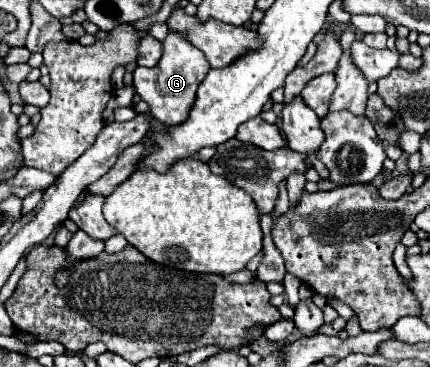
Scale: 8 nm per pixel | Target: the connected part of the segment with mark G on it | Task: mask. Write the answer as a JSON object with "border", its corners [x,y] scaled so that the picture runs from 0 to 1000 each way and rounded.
{"border":[[[393,87],[379,109],[379,153],[365,180],[328,185],[319,180],[309,196],[309,229],[328,272],[347,283],[347,311],[388,343],[426,338],[453,283],[458,240],[486,196],[486,169],[467,136],[458,136],[435,98],[421,87]]]}

